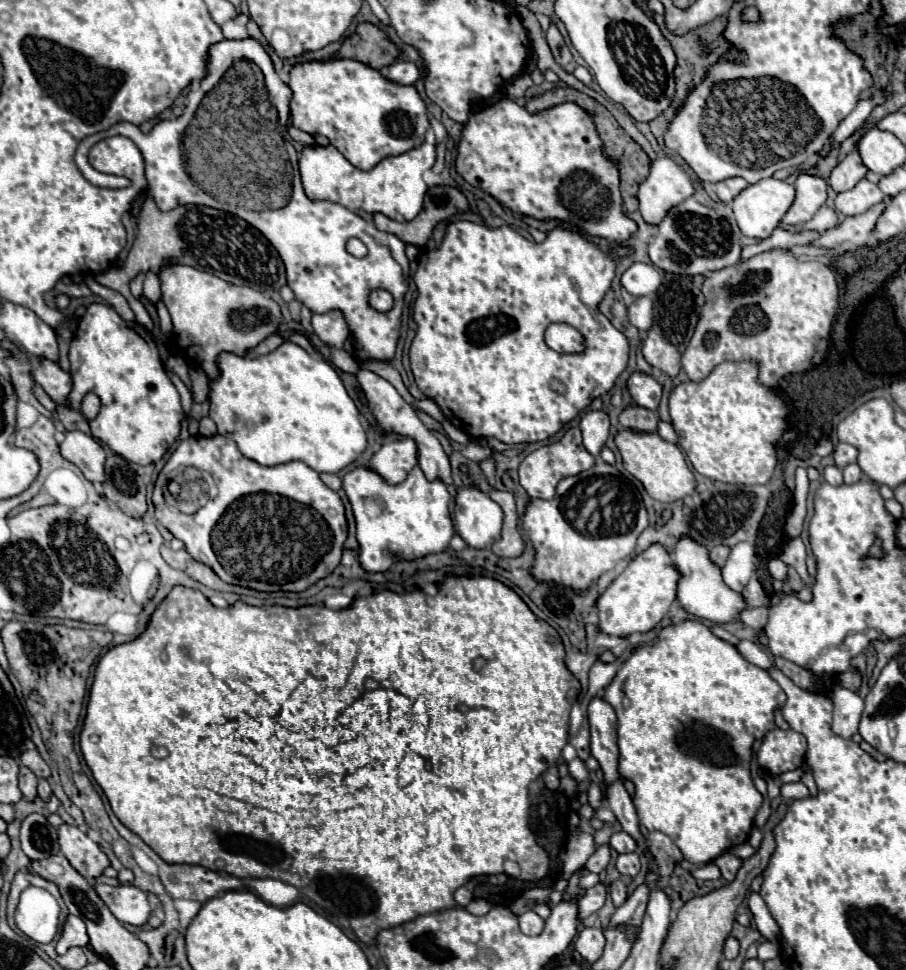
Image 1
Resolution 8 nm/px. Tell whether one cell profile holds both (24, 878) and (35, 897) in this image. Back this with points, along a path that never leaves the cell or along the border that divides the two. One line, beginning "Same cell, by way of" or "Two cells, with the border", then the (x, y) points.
Two cells, with the border (20, 898), (21, 893), (28, 886), (37, 886), (55, 896), (60, 906)

